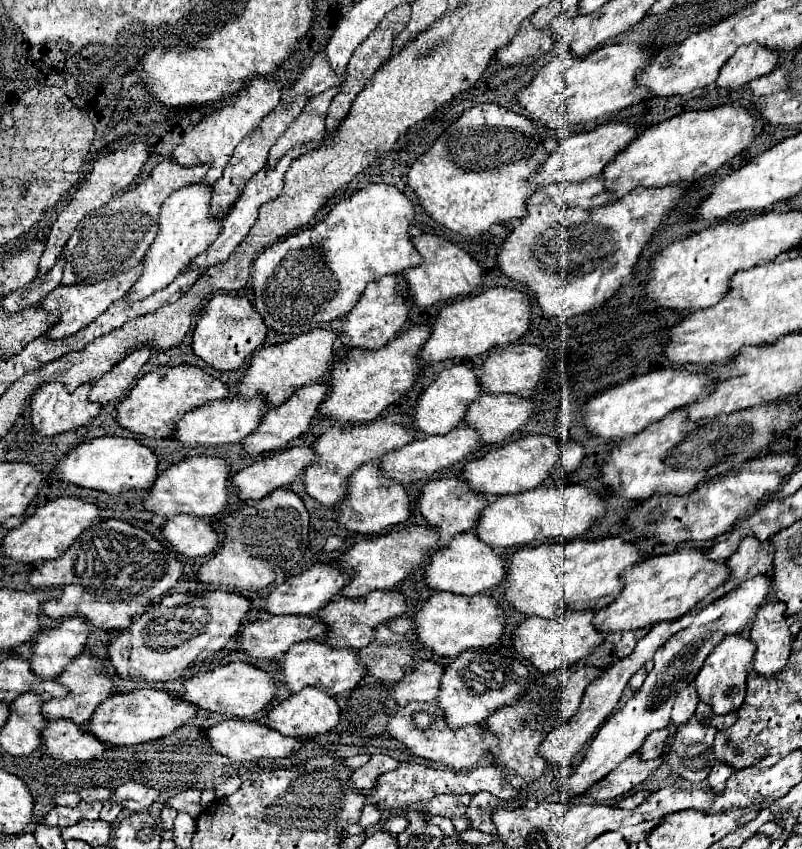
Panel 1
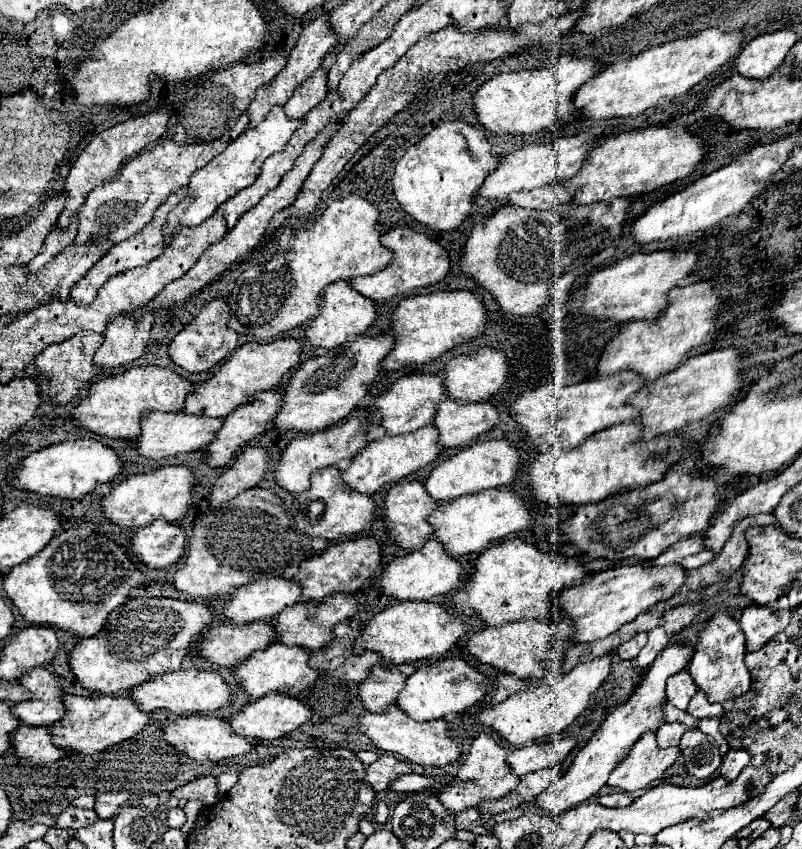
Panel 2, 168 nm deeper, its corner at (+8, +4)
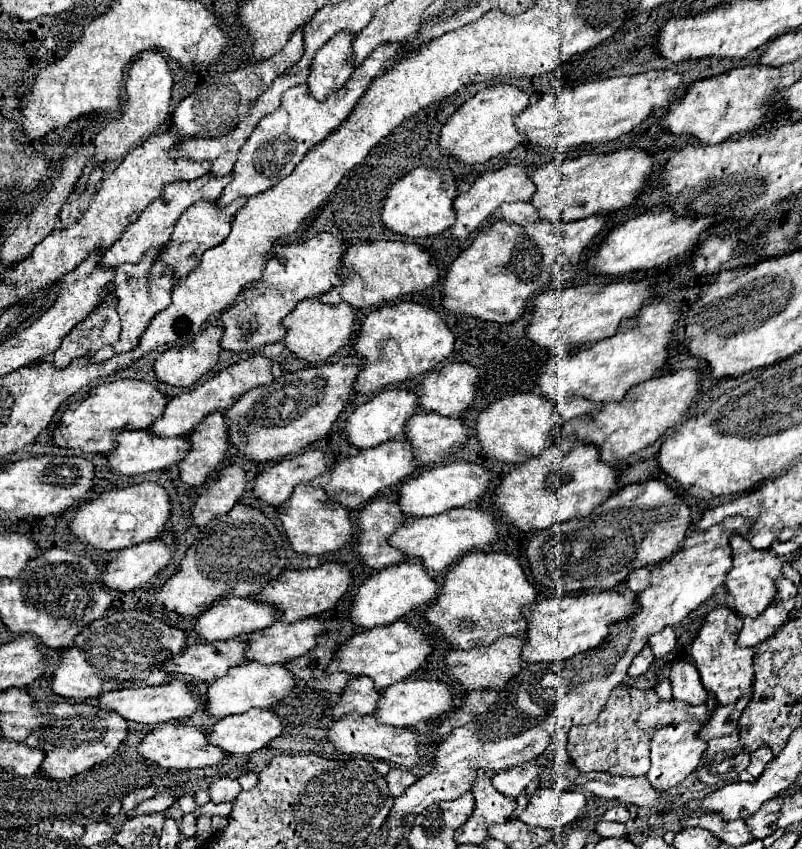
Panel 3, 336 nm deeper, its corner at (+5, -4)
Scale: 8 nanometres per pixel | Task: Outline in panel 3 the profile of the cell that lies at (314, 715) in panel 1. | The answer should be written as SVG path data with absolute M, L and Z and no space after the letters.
M249 709L243 715L229 715L207 729L209 741L227 753L253 753L267 747L283 733L283 719L269 709Z

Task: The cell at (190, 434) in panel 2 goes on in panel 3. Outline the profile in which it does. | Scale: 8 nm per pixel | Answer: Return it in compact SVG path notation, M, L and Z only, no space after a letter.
M123 431L117 437L119 447L107 455L109 467L117 473L123 475L143 475L149 471L159 471L159 469L169 469L177 465L191 449L189 437L159 437L153 435L151 431Z

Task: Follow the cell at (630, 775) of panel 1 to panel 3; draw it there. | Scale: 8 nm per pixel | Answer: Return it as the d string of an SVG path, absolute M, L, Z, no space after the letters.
M681 723L681 725L667 725L653 733L653 737L651 737L651 769L645 773L645 779L651 783L651 787L657 793L667 791L667 789L675 787L677 783L681 783L699 765L701 753L707 747L705 741L695 739L699 729L701 729L699 723Z

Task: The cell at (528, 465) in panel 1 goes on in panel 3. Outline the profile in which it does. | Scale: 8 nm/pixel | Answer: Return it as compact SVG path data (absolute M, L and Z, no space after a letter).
M455 461L443 467L425 469L419 477L409 479L399 491L399 505L407 513L407 517L425 517L425 515L439 515L443 511L475 503L483 497L493 479L491 471L479 463L469 461Z

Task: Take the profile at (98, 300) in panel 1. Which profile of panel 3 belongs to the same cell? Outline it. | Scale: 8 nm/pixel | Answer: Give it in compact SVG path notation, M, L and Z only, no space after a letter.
M207 175L195 179L195 181L179 181L179 185L167 185L167 189L163 191L163 197L159 197L159 201L155 201L155 205L151 205L151 209L147 209L147 213L143 213L143 217L139 217L135 221L135 225L131 225L131 229L127 229L127 233L123 233L123 237L103 253L99 267L105 269L117 269L123 263L139 263L141 257L149 251L149 249L157 249L167 245L175 223L179 221L181 213L195 205L197 201L215 201L221 191L225 189L227 181L231 181L231 175L221 177L219 181L207 181Z

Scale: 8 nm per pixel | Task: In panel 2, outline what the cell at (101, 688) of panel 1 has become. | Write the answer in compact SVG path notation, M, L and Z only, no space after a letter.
M36 667L28 669L18 683L32 693L32 699L12 705L12 715L18 721L32 727L44 727L64 717L64 705L60 699L64 693L60 689L60 677L44 667Z

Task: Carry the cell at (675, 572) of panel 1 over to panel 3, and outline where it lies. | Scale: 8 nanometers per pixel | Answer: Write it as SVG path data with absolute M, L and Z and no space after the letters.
M617 589L601 591L601 593L581 593L581 595L565 595L565 597L549 597L537 601L527 609L525 617L529 619L527 645L523 647L525 661L539 663L557 663L571 659L575 655L583 655L599 647L609 635L609 627L623 619L633 617L639 611L637 593L623 593Z

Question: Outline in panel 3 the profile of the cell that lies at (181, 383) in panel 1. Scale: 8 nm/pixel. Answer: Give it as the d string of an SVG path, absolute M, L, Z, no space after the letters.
M121 379L103 383L93 387L75 409L73 403L69 405L69 409L63 413L63 423L59 423L53 433L53 441L59 447L75 447L85 453L107 455L111 449L115 449L115 437L123 429L149 429L155 419L163 417L167 403L169 397L145 381Z

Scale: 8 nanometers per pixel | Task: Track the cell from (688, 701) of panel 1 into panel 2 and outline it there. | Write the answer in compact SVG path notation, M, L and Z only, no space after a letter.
M682 669L678 675L670 677L666 683L666 697L668 703L672 703L678 709L686 709L688 701L692 699L692 695L698 691L698 685L692 681L690 673L686 669Z

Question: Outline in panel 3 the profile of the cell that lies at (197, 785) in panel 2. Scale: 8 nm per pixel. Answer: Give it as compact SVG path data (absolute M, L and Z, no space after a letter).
M221 777L221 779L215 779L211 785L209 785L209 797L213 803L223 803L223 801L235 801L235 797L241 793L241 787L235 779L227 779L227 777Z

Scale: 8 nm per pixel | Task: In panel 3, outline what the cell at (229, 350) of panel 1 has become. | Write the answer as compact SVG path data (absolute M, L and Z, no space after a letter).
M209 325L187 347L171 347L155 361L155 375L169 385L193 387L203 375L207 375L221 355L221 325Z

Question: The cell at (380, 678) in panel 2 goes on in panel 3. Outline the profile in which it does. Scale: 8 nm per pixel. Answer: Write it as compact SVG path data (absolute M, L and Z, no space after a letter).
M353 677L341 695L341 701L333 707L333 717L353 711L359 715L375 715L379 695L381 691L375 689L369 677Z

